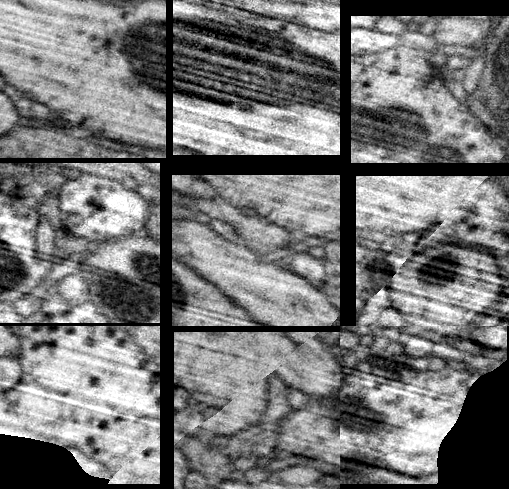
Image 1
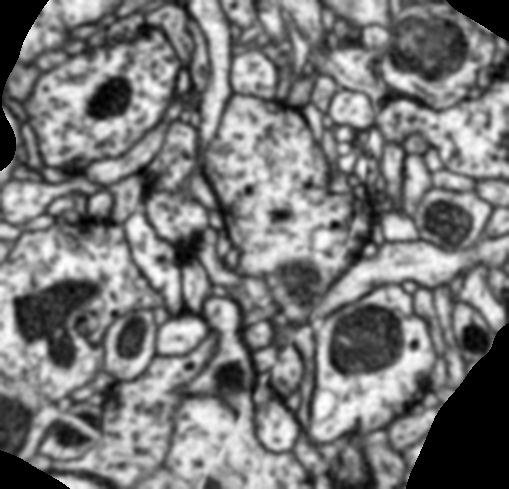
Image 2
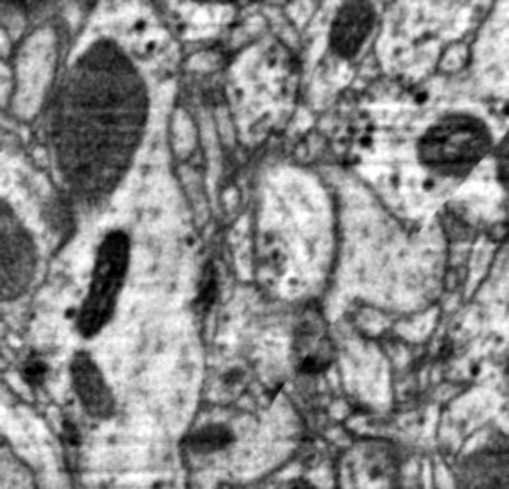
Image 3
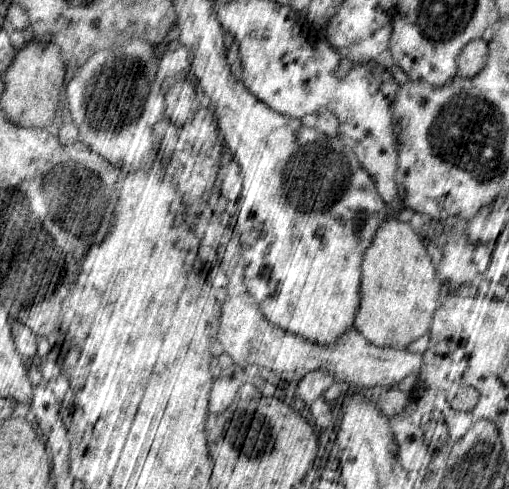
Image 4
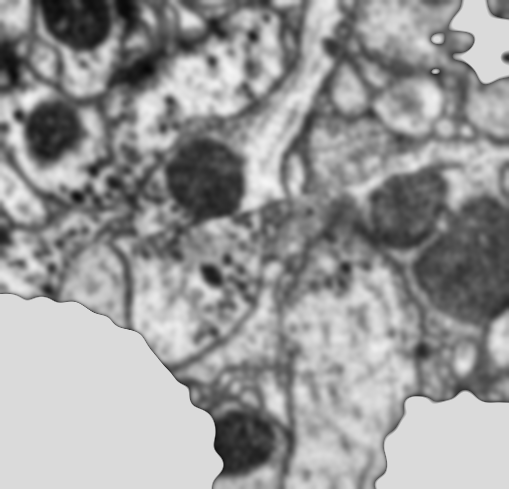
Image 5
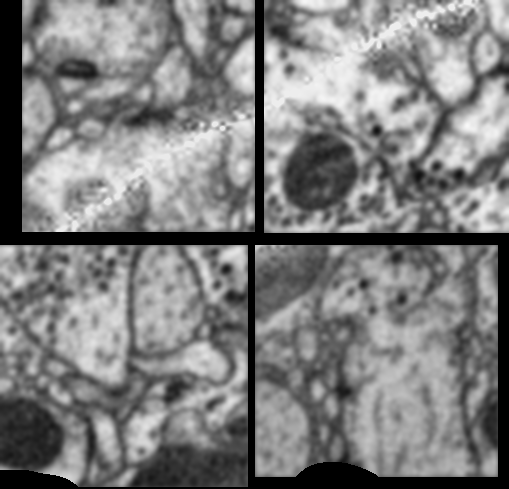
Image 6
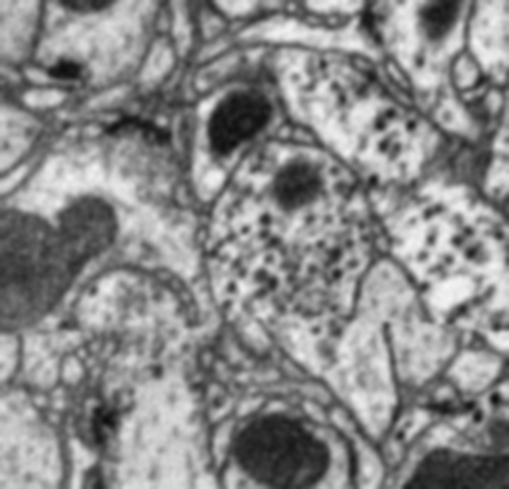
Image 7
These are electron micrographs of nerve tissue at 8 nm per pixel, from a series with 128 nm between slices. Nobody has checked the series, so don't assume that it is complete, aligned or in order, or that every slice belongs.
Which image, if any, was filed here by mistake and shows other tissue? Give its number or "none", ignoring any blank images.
2

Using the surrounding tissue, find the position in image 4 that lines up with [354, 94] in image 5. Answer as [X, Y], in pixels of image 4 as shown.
[168, 97]

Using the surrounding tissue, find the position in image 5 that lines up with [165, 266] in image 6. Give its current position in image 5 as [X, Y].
[90, 281]

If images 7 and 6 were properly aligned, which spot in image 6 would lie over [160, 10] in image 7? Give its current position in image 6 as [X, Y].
[176, 7]

